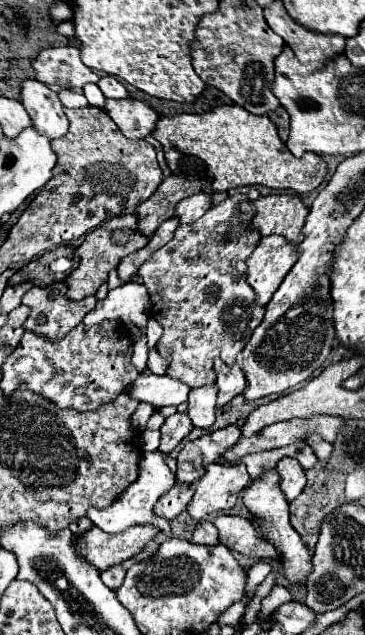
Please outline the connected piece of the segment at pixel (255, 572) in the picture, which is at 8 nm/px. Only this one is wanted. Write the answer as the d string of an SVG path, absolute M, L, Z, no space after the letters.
M257 561L247 573L245 592L247 595L246 609L250 605L250 601L254 597L257 586L263 582L267 575L271 572L271 564L267 561Z

